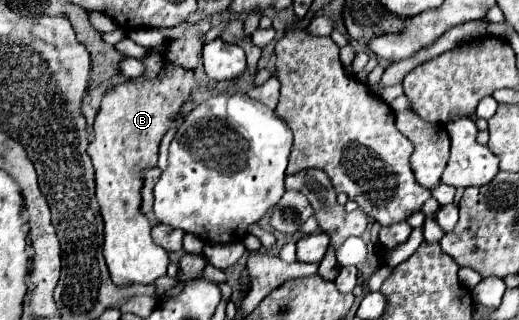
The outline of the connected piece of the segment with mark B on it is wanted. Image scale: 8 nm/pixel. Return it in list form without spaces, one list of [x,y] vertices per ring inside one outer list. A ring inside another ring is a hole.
[[[194,28],[178,40],[168,40],[164,48],[150,50],[144,76],[110,88],[98,110],[88,154],[96,168],[96,200],[104,218],[104,258],[116,286],[154,284],[166,276],[168,252],[152,242],[150,222],[140,212],[140,172],[156,164],[162,136],[182,122],[180,106],[196,90],[192,72],[200,52],[202,40]]]

